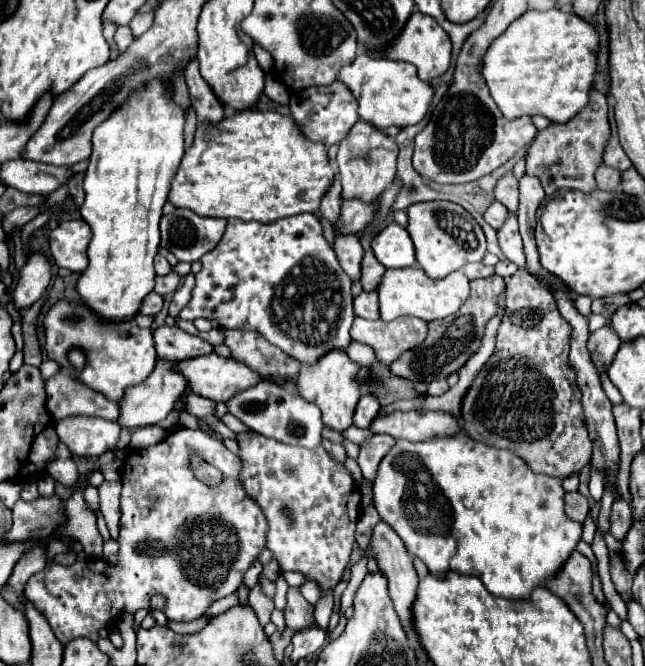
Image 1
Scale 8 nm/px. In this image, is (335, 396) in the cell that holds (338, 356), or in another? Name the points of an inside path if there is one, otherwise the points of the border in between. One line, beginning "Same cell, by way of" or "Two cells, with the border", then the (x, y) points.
Same cell, by way of (333, 376)

